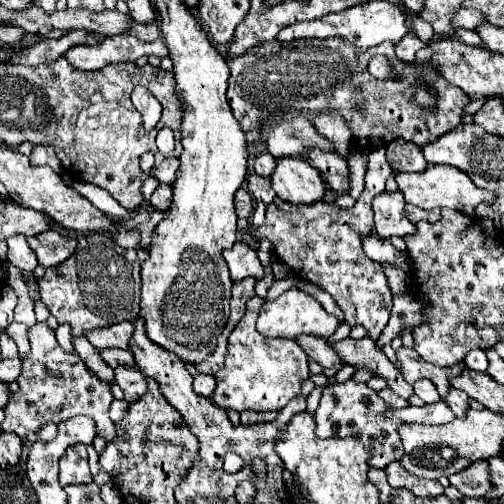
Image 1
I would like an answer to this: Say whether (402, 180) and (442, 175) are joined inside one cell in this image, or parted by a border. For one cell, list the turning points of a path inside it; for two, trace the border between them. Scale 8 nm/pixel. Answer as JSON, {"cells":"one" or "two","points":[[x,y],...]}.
{"cells":"one","points":[[422,182]]}

